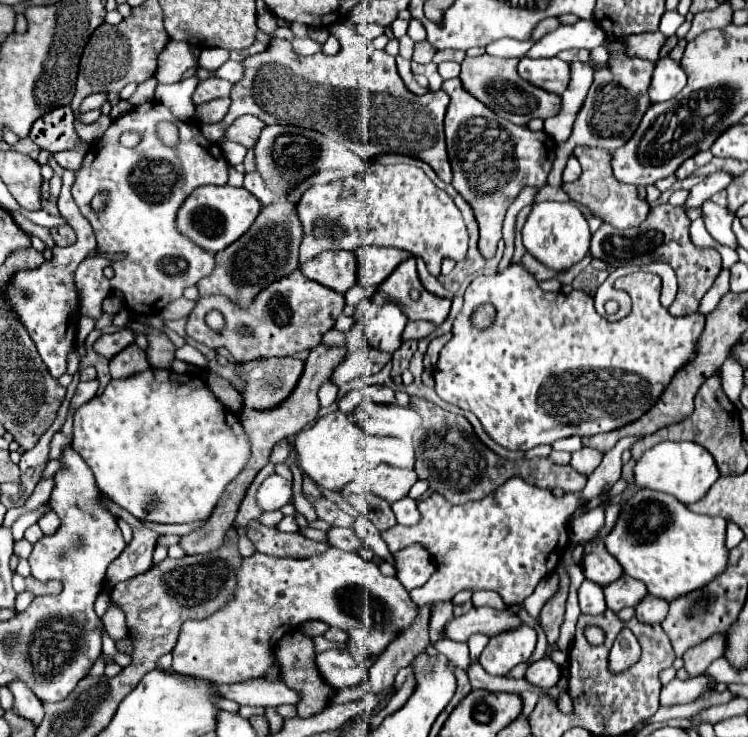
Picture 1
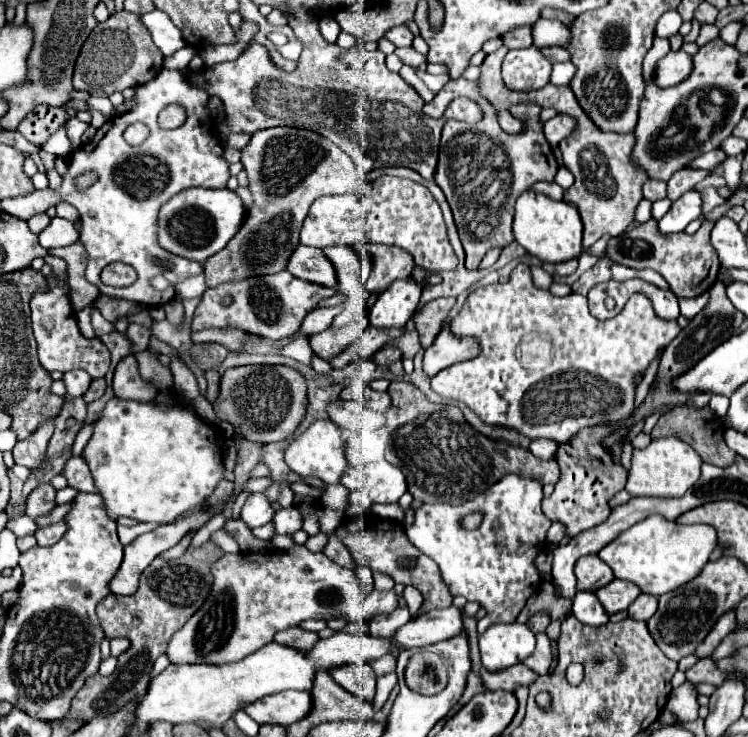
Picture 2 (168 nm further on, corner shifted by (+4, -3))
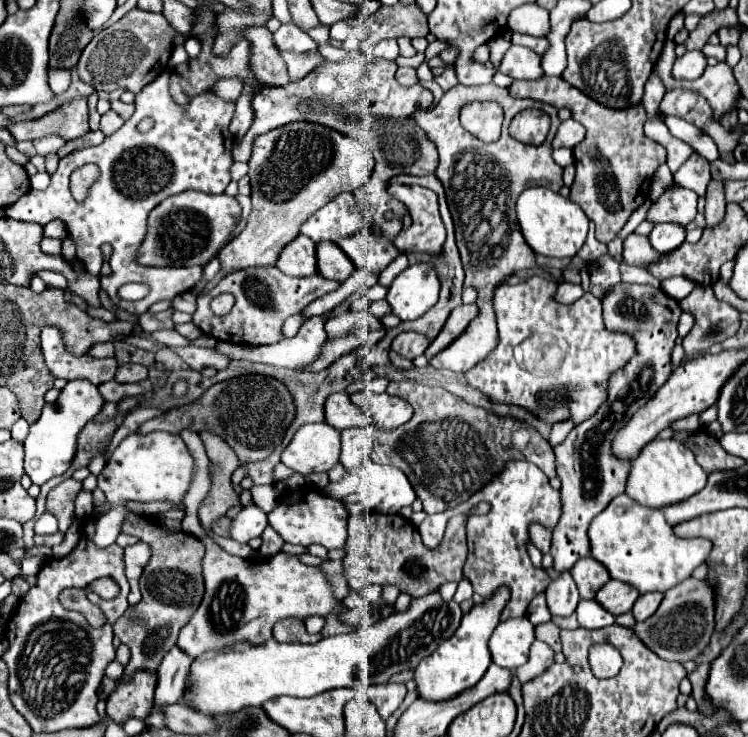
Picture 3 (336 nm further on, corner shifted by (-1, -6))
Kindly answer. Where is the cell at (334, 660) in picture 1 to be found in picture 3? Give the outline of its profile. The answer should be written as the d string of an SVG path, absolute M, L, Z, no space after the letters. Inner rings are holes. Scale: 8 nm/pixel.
M403 683L373 685L373 703L377 705L377 711L383 719L387 719L391 713L397 711L405 695L407 695L407 687Z

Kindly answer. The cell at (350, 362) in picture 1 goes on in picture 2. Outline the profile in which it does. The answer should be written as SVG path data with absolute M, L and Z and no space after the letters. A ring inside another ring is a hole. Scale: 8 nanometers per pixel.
M386 346L386 348L378 350L378 352L374 352L374 354L370 356L370 360L372 360L376 366L390 366L392 362L400 360L400 350L394 348L394 346Z

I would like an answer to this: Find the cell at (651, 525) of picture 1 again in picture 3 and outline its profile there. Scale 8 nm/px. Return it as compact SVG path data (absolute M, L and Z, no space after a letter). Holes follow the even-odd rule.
M623 493L607 505L589 525L591 557L607 567L611 579L637 587L639 593L667 591L691 577L693 569L705 563L711 543L707 539L679 539L659 509L643 507Z

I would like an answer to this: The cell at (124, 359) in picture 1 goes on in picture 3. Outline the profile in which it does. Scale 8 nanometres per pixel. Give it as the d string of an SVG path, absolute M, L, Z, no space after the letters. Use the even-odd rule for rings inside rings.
M137 363L121 365L115 373L115 381L119 381L119 383L135 383L135 381L143 381L143 379L147 379L147 367L137 365Z

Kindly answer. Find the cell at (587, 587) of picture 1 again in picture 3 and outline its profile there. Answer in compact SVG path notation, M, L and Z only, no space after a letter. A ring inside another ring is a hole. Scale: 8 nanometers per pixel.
M581 601L577 607L577 621L585 629L603 629L615 623L615 617L607 613L597 601Z

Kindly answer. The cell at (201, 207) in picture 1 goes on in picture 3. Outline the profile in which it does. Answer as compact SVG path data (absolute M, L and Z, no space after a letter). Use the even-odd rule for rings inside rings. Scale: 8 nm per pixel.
M185 191L167 197L149 213L147 235L137 251L137 263L147 267L203 267L227 241L229 233L239 221L239 215L241 207L237 199L225 193L209 195L201 191Z

